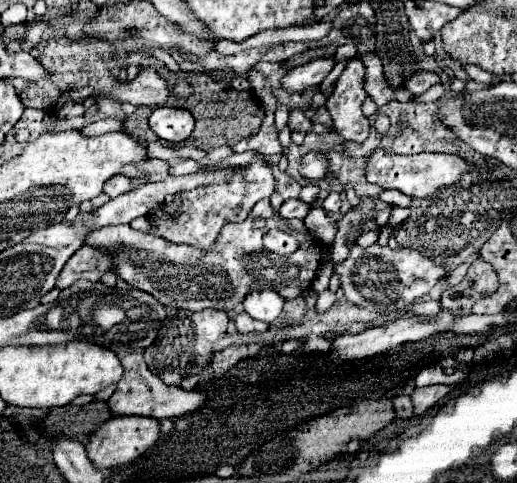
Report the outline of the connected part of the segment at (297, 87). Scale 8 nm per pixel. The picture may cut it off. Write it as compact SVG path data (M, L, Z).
M320 58L314 62L302 64L298 68L292 68L282 76L282 88L288 90L290 94L306 92L312 86L318 86L332 68L334 68L332 58Z

